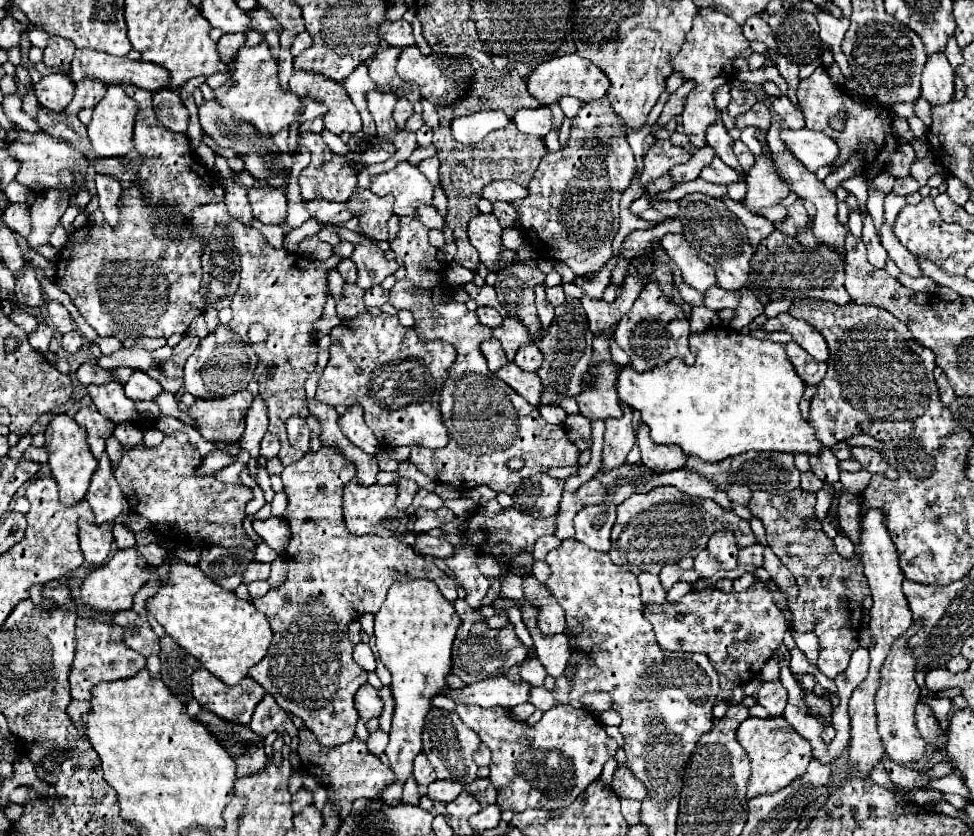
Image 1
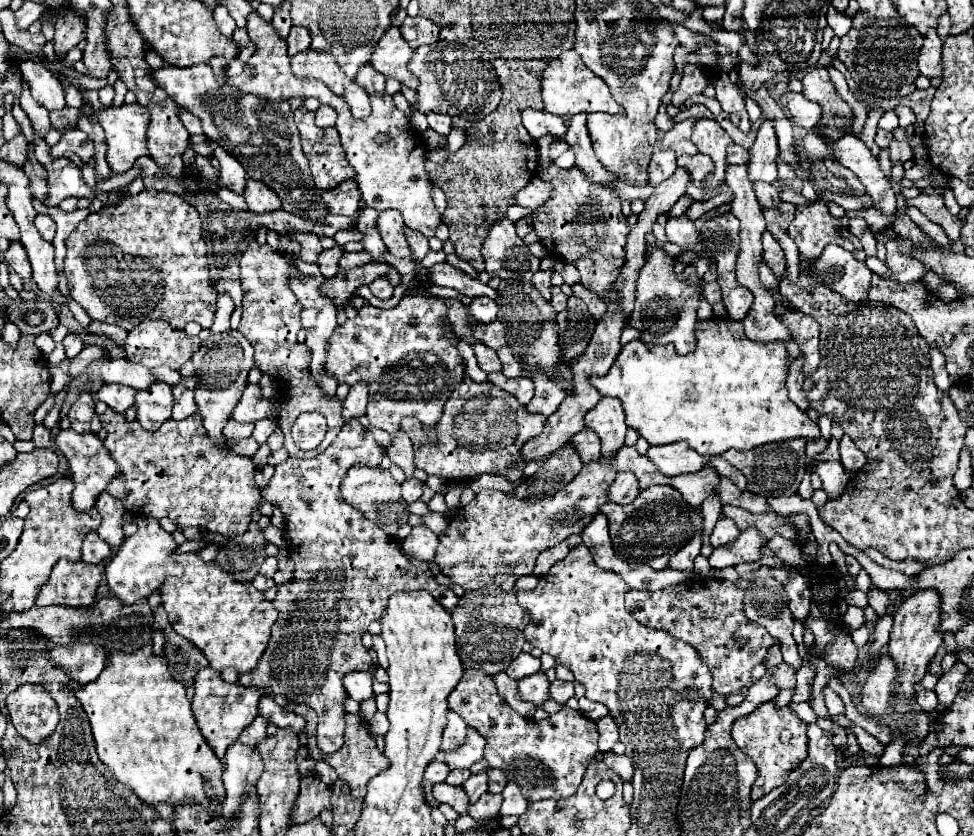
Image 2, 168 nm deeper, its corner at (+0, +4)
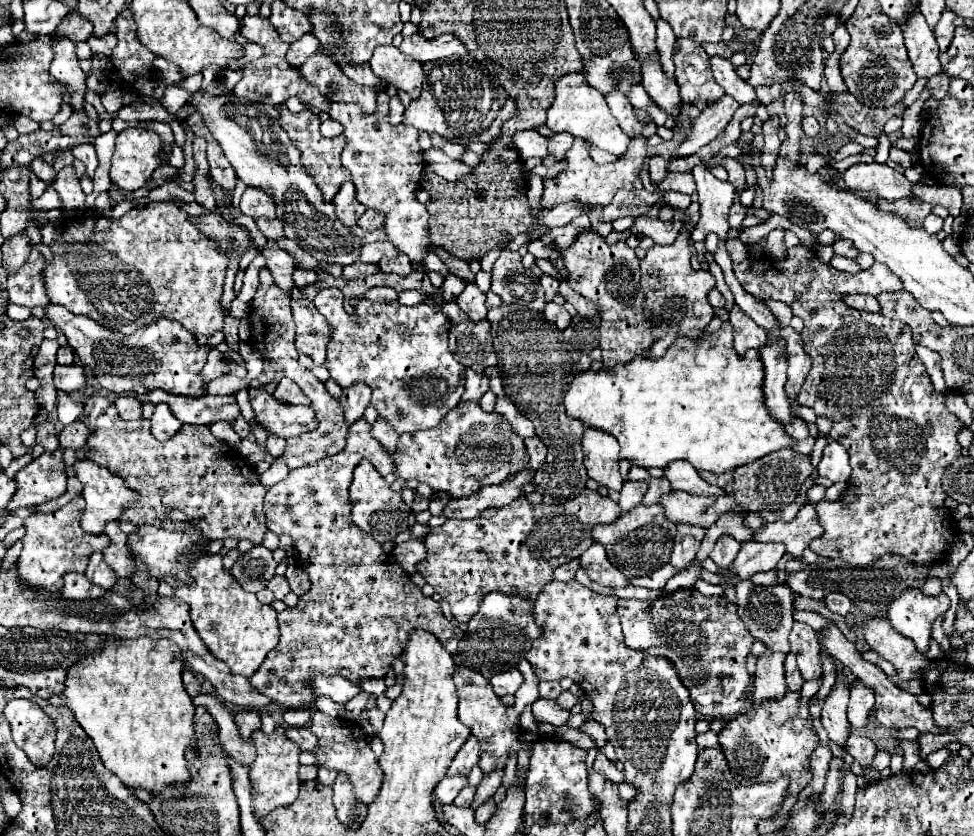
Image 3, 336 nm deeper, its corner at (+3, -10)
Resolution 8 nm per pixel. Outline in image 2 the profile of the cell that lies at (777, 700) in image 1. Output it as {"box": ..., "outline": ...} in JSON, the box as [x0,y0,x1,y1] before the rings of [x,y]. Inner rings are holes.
{"box":[772,664,796,690],"outline":[[[778,664],[772,672],[772,680],[776,684],[778,690],[794,690],[794,684],[796,684],[796,678],[794,678],[796,670],[794,668],[788,668],[788,664]]]}

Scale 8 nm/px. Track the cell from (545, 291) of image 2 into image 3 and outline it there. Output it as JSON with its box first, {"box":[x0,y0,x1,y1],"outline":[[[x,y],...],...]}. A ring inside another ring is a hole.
{"box":[541,274,559,302],"outline":[[[543,274],[543,276],[541,276],[541,286],[543,286],[543,290],[545,290],[547,302],[551,302],[551,300],[553,300],[553,296],[557,294],[559,280],[557,280],[557,278],[553,278],[553,276],[549,276],[549,274]]]}

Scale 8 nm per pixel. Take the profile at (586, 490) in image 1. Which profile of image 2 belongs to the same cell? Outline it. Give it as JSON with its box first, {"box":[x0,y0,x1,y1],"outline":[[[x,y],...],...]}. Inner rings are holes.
{"box":[608,472,638,504],"outline":[[[618,472],[608,488],[608,500],[616,504],[630,504],[638,496],[638,480],[632,472]]]}

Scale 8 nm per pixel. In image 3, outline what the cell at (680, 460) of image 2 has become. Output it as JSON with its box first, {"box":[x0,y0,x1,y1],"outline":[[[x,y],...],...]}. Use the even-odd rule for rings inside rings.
{"box":[665,462,725,496],"outline":[[[673,462],[673,466],[665,468],[665,476],[671,482],[673,490],[683,490],[693,496],[717,496],[725,494],[723,488],[707,484],[689,462]]]}

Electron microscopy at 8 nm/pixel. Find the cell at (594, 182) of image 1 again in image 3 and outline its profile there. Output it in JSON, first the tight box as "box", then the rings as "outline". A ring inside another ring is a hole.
{"box":[563,230,655,368],"outline":[[[593,230],[581,234],[571,248],[563,250],[565,268],[569,270],[569,284],[575,292],[591,300],[601,308],[601,352],[603,366],[613,368],[617,364],[629,364],[635,358],[649,358],[649,350],[655,342],[651,334],[651,326],[643,302],[645,294],[639,284],[639,258],[635,250],[631,250],[625,242],[617,242],[609,246],[603,238],[599,238]]]}

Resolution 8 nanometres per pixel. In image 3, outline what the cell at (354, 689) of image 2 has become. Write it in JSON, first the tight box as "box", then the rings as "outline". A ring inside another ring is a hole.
{"box":[309,674,361,704],"outline":[[[317,674],[315,678],[309,678],[311,680],[311,686],[313,686],[313,692],[319,696],[319,694],[325,694],[329,696],[331,700],[339,702],[339,704],[345,704],[347,700],[351,700],[355,694],[361,692],[359,686],[351,684],[347,678],[343,676],[327,676],[327,674]]]}

